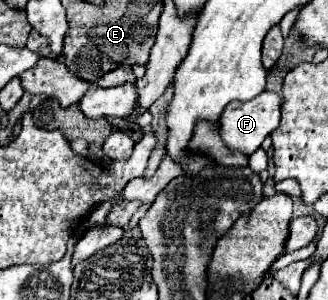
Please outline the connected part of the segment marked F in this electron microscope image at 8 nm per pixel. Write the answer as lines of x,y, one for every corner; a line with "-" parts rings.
261,92
259,96
241,102
235,100
231,104
227,104
227,108
221,114
221,138
227,144
227,148
231,150
239,150
241,154
253,154
261,142
279,126
281,120
281,98
275,92

